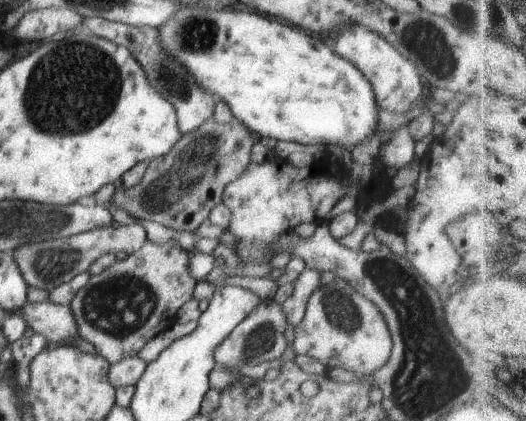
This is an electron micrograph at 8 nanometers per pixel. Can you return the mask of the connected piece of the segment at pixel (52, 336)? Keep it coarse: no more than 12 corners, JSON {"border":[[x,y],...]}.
{"border":[[26,300],[19,314],[50,343],[77,333],[71,308]]}

